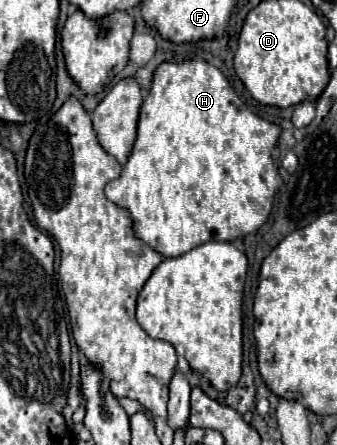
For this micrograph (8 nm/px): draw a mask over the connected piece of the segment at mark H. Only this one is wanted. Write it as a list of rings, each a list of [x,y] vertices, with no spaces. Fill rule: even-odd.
[[[204,60],[160,64],[146,102],[140,108],[134,150],[122,166],[120,178],[106,186],[106,198],[128,210],[134,236],[164,258],[182,256],[210,240],[234,242],[246,234],[254,234],[270,216],[274,194],[282,184],[270,154],[278,136],[278,125],[250,112],[218,68]]]

